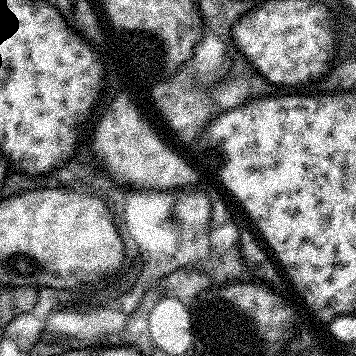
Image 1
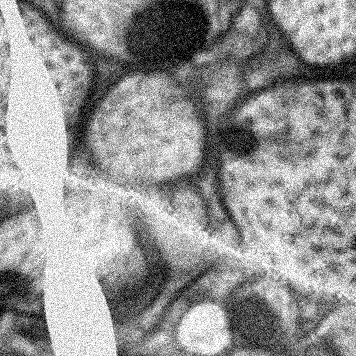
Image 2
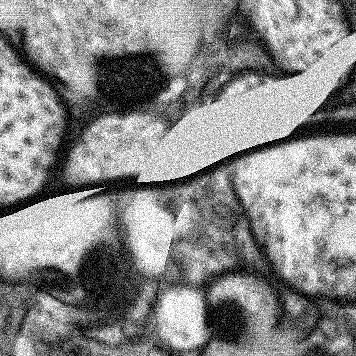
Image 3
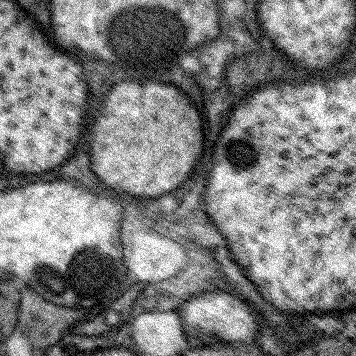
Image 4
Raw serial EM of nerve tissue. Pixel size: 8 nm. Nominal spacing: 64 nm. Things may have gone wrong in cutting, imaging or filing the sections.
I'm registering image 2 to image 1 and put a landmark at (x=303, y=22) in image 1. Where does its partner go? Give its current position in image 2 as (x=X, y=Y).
(x=335, y=2)

